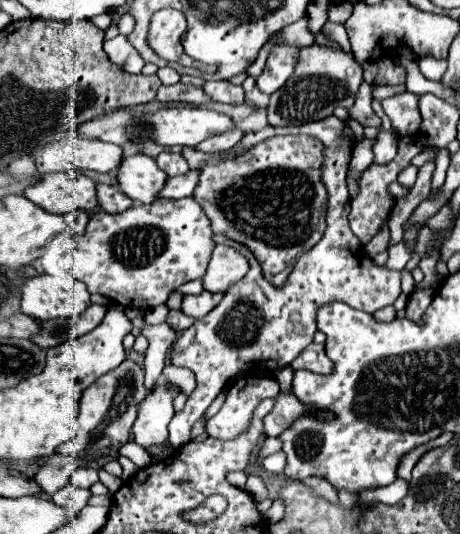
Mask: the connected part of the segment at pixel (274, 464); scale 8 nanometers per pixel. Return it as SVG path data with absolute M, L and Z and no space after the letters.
M276 452L276 454L270 454L270 456L264 458L264 468L266 468L268 472L276 472L276 474L280 474L280 472L284 470L284 466L286 466L284 452Z

